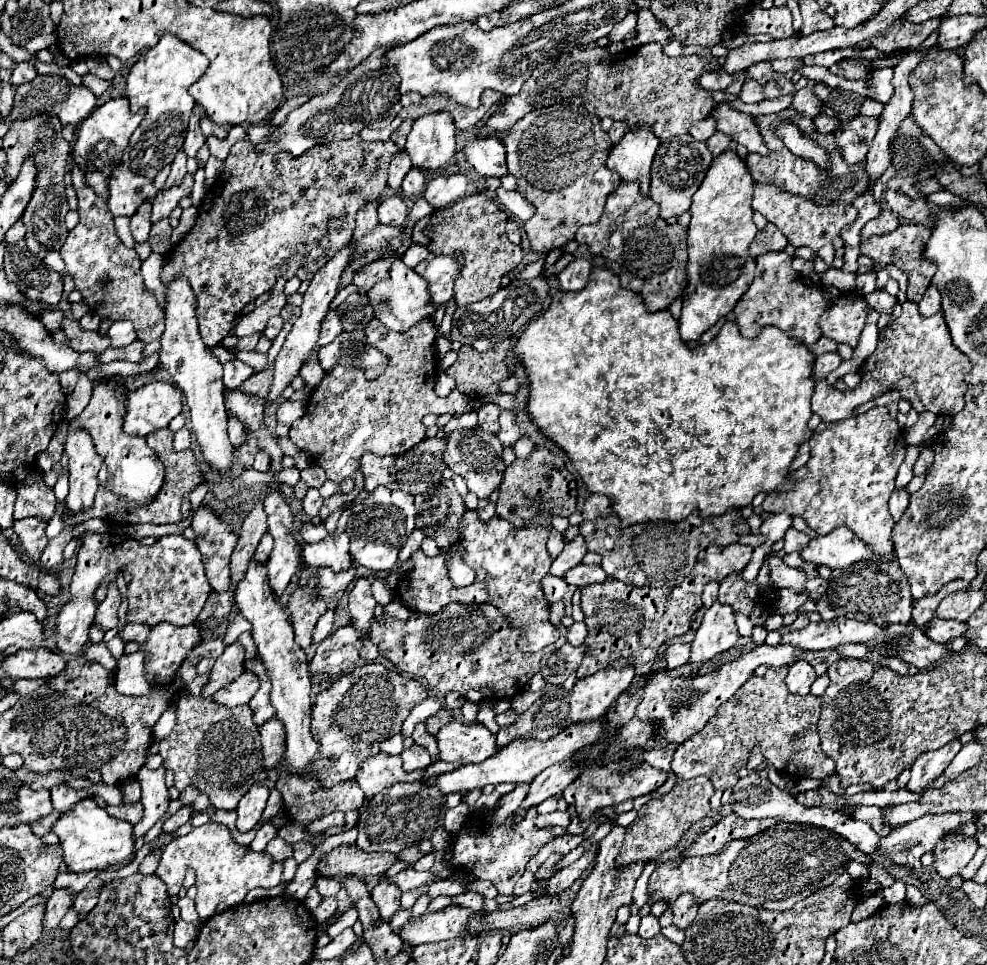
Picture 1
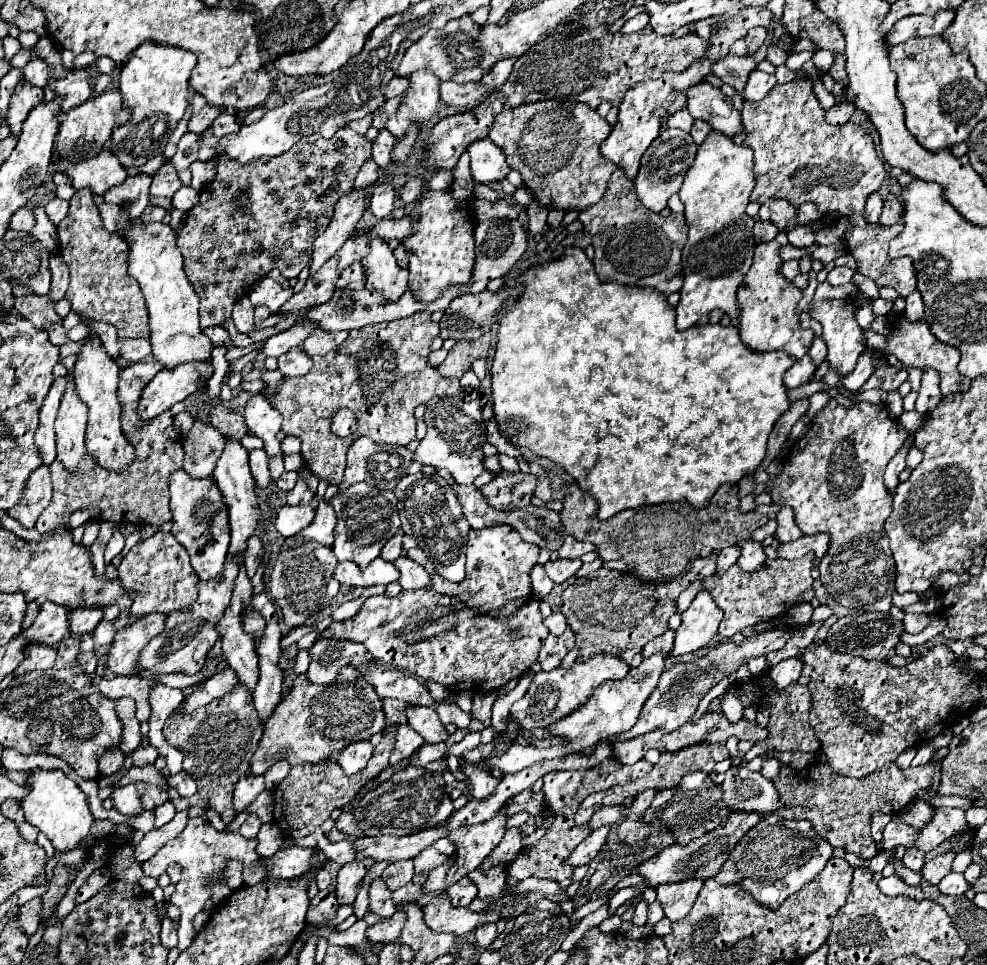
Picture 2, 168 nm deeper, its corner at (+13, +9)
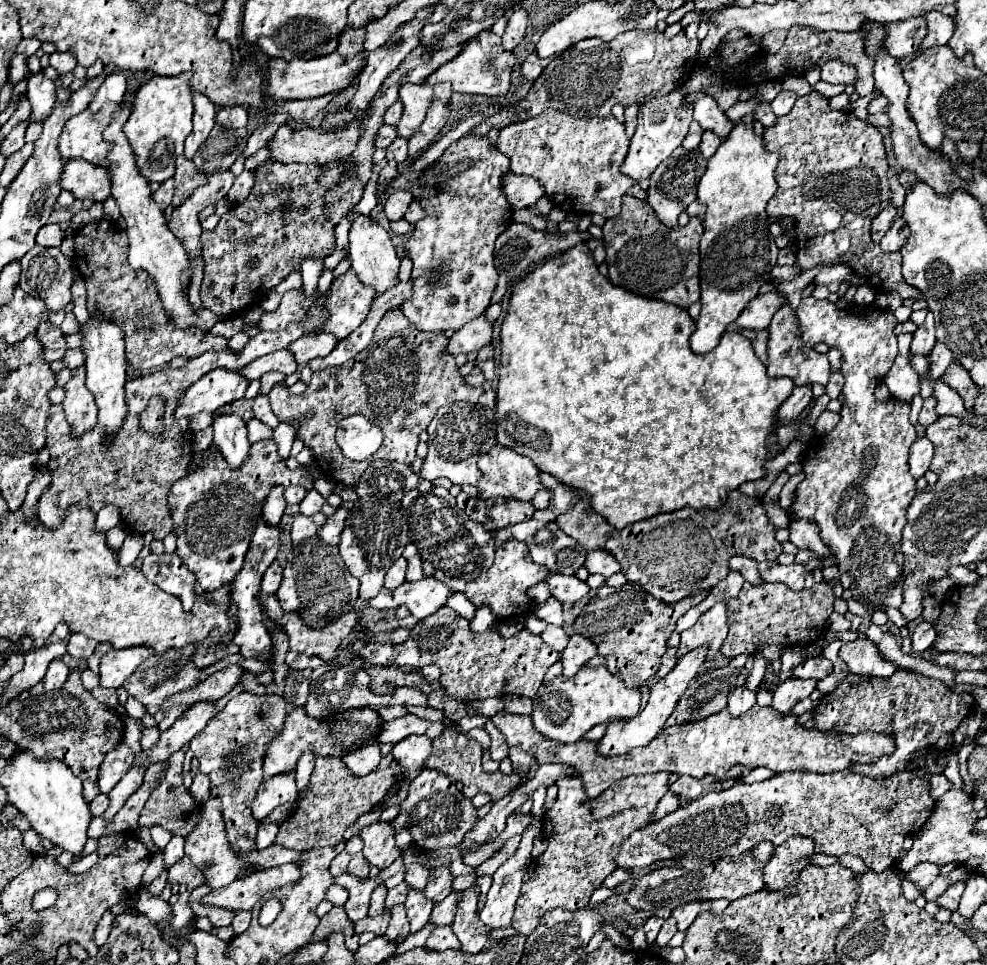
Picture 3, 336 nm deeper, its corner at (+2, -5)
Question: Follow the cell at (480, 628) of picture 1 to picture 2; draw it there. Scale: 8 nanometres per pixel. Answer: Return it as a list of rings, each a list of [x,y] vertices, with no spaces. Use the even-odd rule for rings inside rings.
[[[416,589],[400,591],[396,597],[368,597],[354,617],[332,623],[322,631],[322,637],[358,641],[384,665],[404,669],[422,681],[442,683],[456,693],[478,693],[500,689],[536,663],[536,653],[548,637],[540,615],[540,601],[528,601],[516,613],[514,627],[520,629],[520,637],[508,637],[508,625],[476,615],[458,597],[440,595],[432,589]]]

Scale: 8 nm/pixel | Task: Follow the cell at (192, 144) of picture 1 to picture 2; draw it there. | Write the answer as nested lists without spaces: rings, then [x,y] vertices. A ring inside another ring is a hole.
[[[198,93],[192,97],[190,103],[192,103],[190,105],[192,107],[192,117],[188,119],[188,131],[192,131],[192,133],[206,131],[210,127],[210,123],[222,113],[222,109],[216,109],[216,107],[208,105],[204,101],[204,97],[200,97]]]

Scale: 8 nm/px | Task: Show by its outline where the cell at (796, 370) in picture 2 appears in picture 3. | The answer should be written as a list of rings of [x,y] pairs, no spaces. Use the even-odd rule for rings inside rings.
[[[809,385],[807,387],[795,387],[793,393],[777,409],[775,423],[777,425],[789,425],[789,423],[793,423],[811,401],[813,401],[813,395],[811,395],[811,387]]]

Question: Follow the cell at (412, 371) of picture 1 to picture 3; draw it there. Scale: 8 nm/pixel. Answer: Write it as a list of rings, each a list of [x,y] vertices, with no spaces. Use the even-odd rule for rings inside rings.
[[[399,307],[389,309],[375,329],[373,341],[353,359],[339,367],[327,367],[315,371],[305,393],[293,395],[287,385],[277,385],[269,393],[271,407],[279,421],[301,421],[299,437],[315,453],[315,459],[323,471],[323,477],[355,487],[361,473],[369,467],[369,461],[355,463],[345,459],[335,443],[335,429],[341,419],[361,413],[383,429],[383,445],[373,457],[387,461],[399,461],[411,465],[419,443],[419,433],[427,429],[437,409],[453,401],[477,403],[483,387],[467,387],[465,377],[459,373],[455,359],[445,355],[445,333],[431,333],[417,329]],[[307,411],[315,411],[315,417],[307,417]]]

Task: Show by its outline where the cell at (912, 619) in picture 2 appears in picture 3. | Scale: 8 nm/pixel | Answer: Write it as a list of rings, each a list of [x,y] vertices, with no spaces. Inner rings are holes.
[[[921,621],[913,633],[913,651],[915,653],[923,653],[931,647],[931,643],[935,641],[935,627],[927,621]]]

